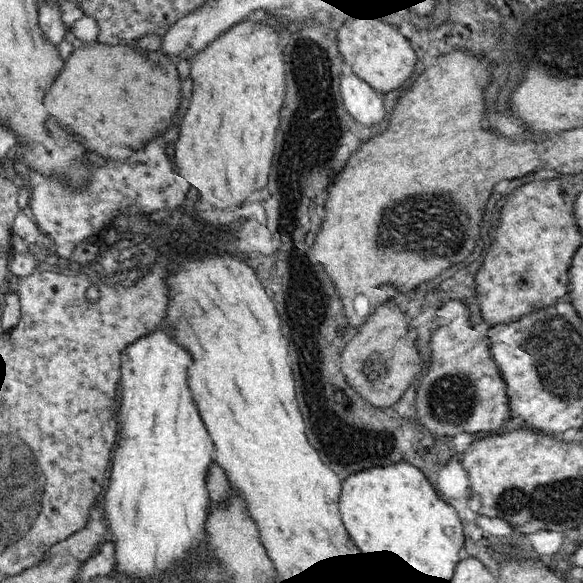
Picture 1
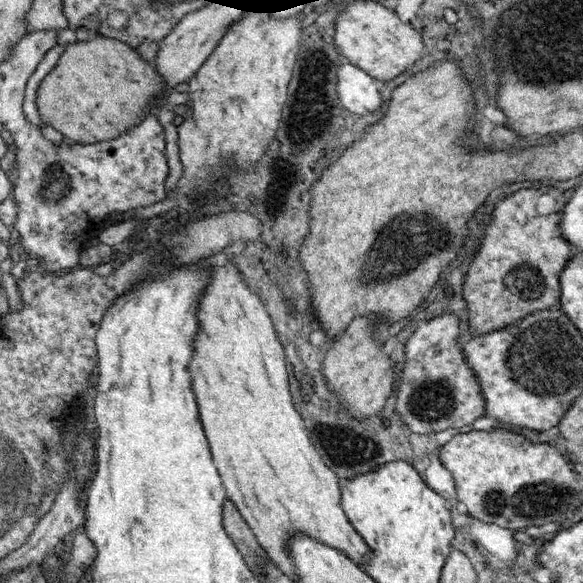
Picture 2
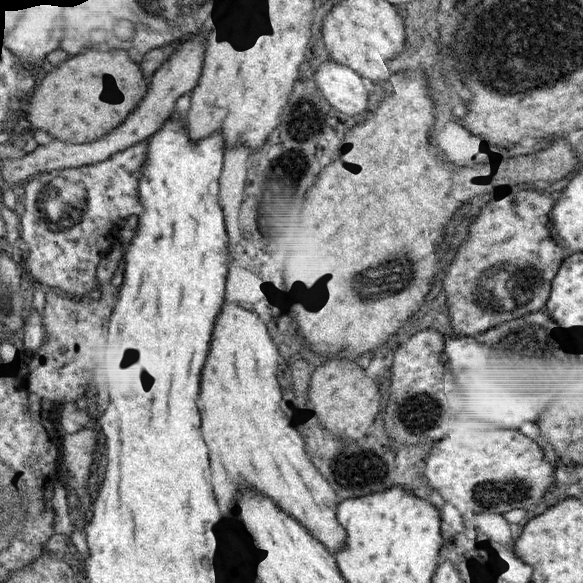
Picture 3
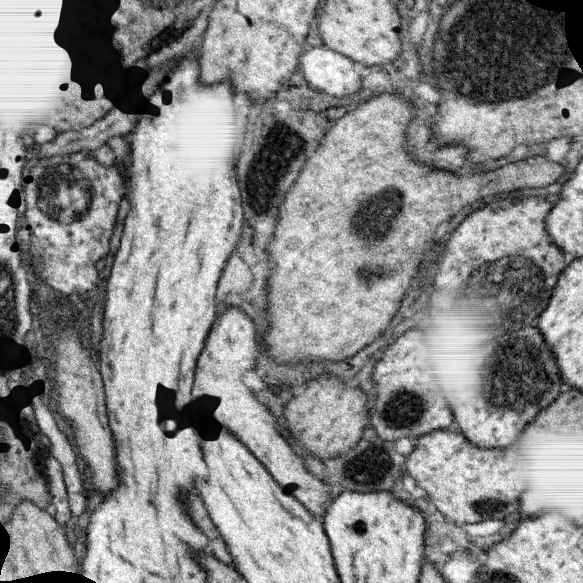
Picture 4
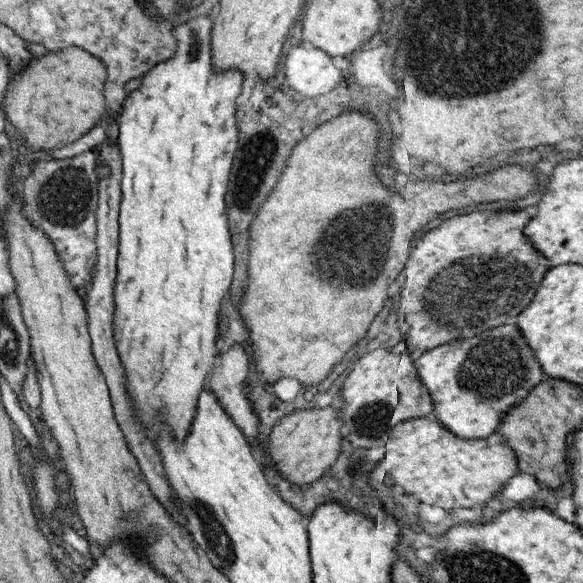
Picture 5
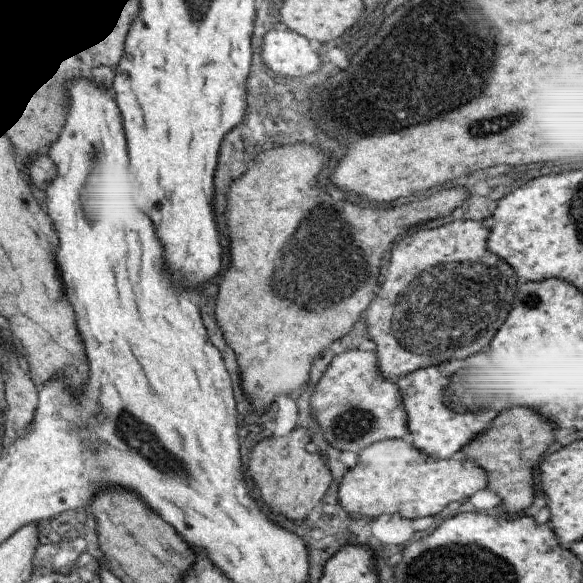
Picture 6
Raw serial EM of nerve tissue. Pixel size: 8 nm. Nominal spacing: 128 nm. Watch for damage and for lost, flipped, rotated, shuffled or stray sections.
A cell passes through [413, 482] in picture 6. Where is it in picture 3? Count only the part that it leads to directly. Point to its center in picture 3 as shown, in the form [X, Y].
[492, 470]

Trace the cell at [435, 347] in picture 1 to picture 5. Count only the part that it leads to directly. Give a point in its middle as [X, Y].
[380, 408]

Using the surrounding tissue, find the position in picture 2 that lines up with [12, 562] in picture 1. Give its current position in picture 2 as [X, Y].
[0, 552]

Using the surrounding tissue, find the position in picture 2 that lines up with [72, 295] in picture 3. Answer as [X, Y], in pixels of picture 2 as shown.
[60, 284]

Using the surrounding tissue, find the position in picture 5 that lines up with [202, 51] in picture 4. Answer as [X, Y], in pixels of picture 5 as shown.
[201, 70]

